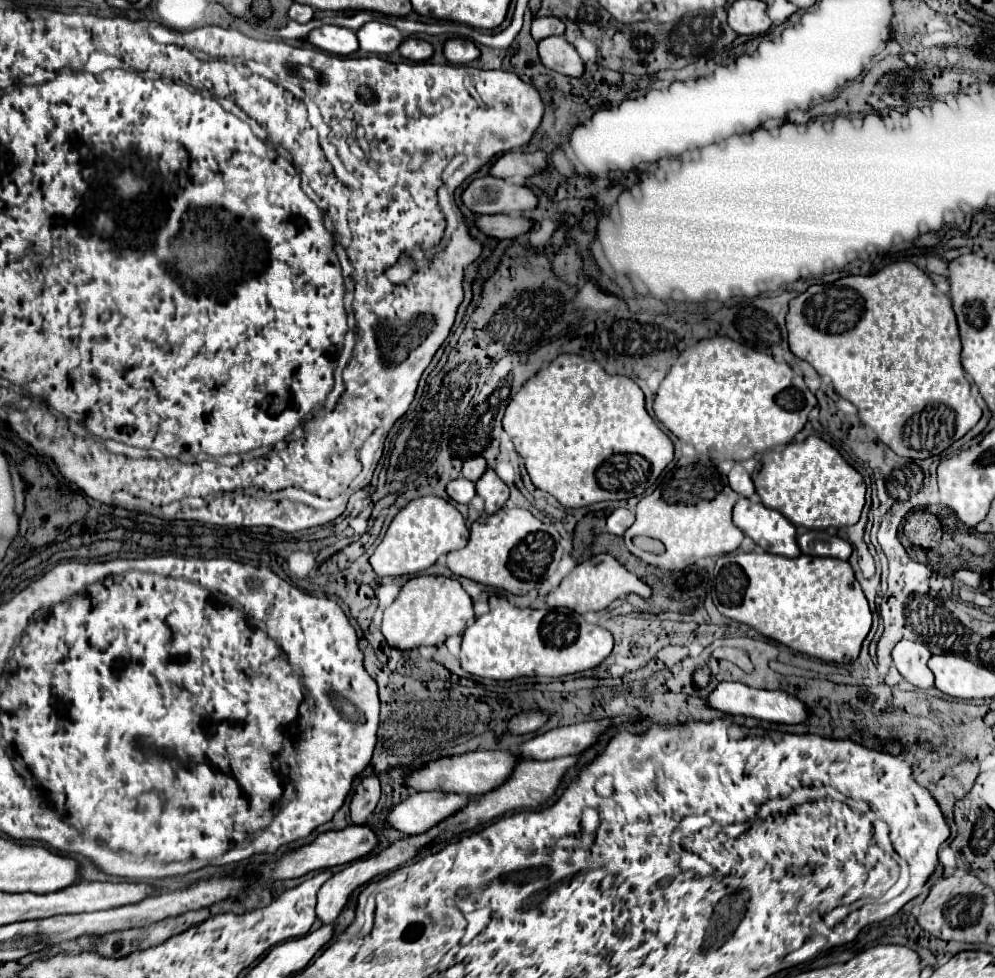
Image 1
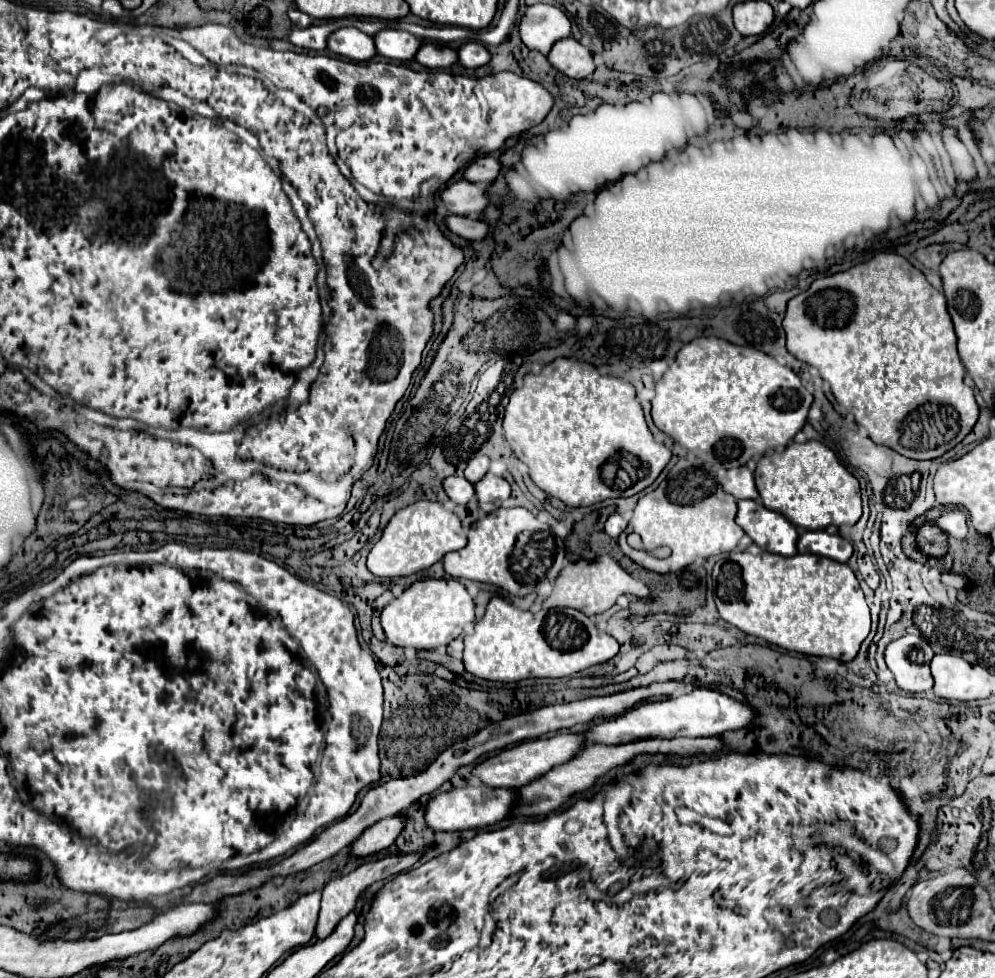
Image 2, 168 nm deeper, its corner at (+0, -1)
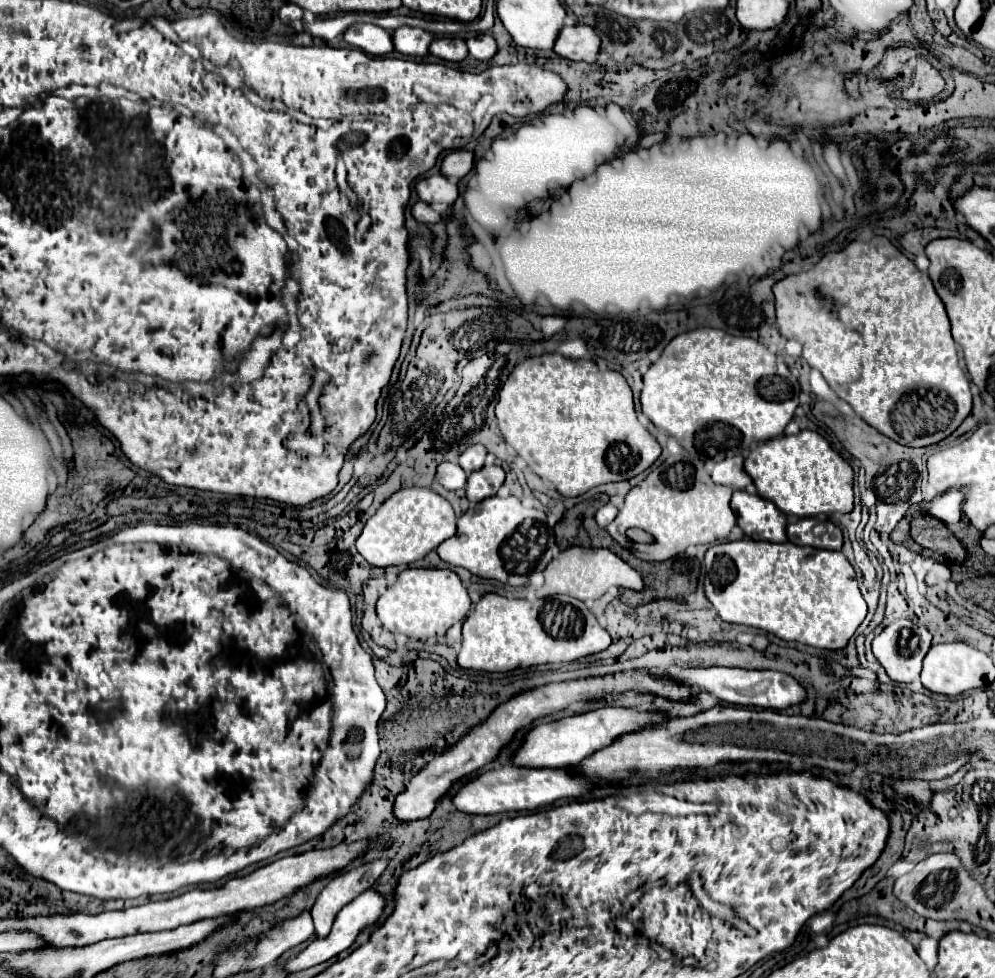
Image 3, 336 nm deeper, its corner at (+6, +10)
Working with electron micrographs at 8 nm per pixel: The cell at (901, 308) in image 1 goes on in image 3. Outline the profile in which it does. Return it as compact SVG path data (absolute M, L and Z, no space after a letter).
M873 237L869 241L851 241L843 251L827 253L807 273L797 273L797 275L783 277L781 281L777 281L773 285L773 293L775 293L775 309L777 309L777 327L779 327L779 333L785 339L795 339L797 343L801 343L801 347L803 347L801 357L813 369L821 371L821 375L825 377L825 381L829 383L829 387L843 401L847 401L857 415L861 415L871 427L875 427L877 431L881 431L889 439L901 443L901 445L909 445L909 447L927 447L927 445L939 443L941 439L945 439L947 435L951 435L963 423L963 419L971 413L969 379L963 373L963 369L959 367L957 347L955 347L955 341L953 341L951 331L949 331L949 317L947 317L945 307L943 307L943 303L941 303L941 299L939 299L935 291L928 275L928 270L922 272L917 269L915 263L911 259L907 259L889 239L885 239L885 237Z

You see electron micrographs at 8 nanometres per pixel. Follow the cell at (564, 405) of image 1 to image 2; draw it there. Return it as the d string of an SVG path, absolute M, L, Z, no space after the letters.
M557 358L551 364L547 364L539 374L527 374L525 380L523 380L523 386L517 388L511 394L511 400L509 400L507 408L505 408L503 430L505 430L505 438L511 444L515 456L529 466L531 480L543 492L559 498L567 506L591 506L591 504L597 504L597 502L607 500L607 498L621 498L621 496L625 498L625 496L639 494L641 490L645 490L647 486L651 486L655 482L655 478L661 474L661 470L665 468L665 464L671 458L671 450L665 448L663 444L659 444L653 438L653 434L651 434L651 430L649 430L649 426L645 422L643 408L641 408L641 404L635 398L635 386L629 384L629 382L625 382L625 380L621 380L621 378L615 378L615 376L603 376L603 374L599 374L599 370L593 364L587 364L587 362L581 362L581 360L575 360L575 358Z

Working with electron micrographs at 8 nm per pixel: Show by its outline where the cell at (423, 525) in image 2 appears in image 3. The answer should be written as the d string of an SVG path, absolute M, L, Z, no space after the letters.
M409 487L393 493L373 517L367 519L357 539L359 553L375 567L409 565L423 559L439 543L455 535L455 513L447 499L431 489Z

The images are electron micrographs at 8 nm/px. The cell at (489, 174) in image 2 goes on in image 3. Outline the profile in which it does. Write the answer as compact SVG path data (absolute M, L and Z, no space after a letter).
M451 151L441 161L441 175L447 179L461 179L471 171L473 153L469 151Z

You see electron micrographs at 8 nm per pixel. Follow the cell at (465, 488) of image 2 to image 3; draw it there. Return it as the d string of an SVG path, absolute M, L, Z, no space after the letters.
M441 463L437 467L437 481L445 489L461 489L461 487L465 487L467 475L457 463Z

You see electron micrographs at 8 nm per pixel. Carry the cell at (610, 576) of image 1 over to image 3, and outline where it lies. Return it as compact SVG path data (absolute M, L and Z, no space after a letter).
M569 547L561 551L549 567L543 571L545 573L545 587L539 591L539 597L549 597L549 595L571 595L581 601L585 599L599 599L605 595L611 587L625 587L633 591L643 589L643 577L629 567L621 557L611 553L609 549L595 549L595 547Z

